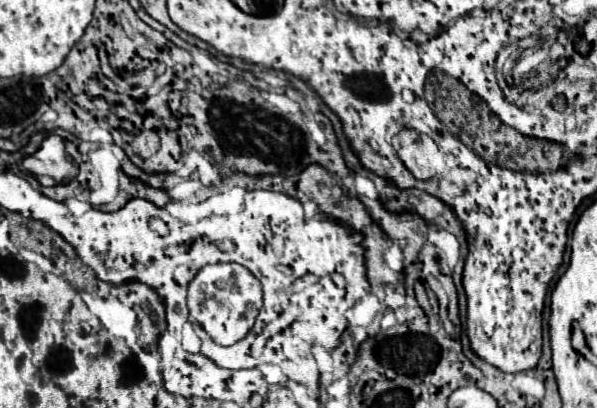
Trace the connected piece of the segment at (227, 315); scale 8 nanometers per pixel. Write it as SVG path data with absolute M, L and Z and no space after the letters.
M218 262L204 266L188 286L190 318L196 320L220 346L236 344L250 332L252 326L266 326L269 322L278 320L278 312L272 312L272 316L260 316L260 310L268 302L272 300L266 300L266 292L263 293L260 280L248 268L234 262Z

